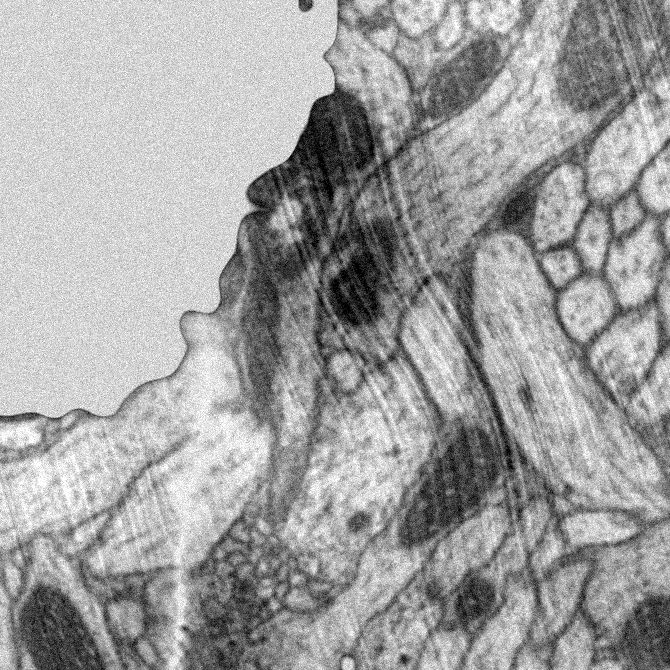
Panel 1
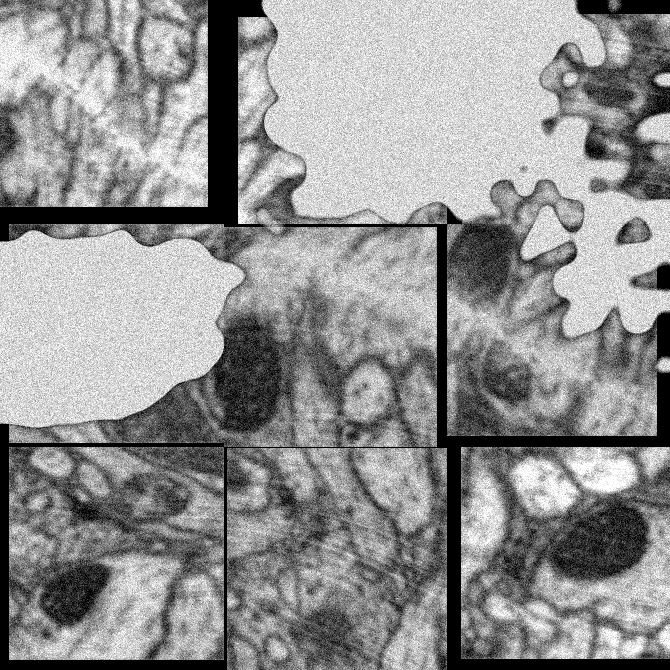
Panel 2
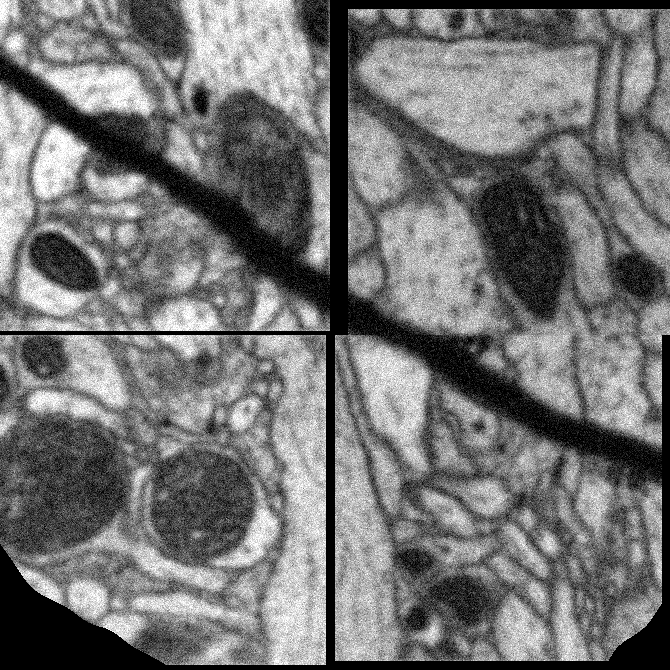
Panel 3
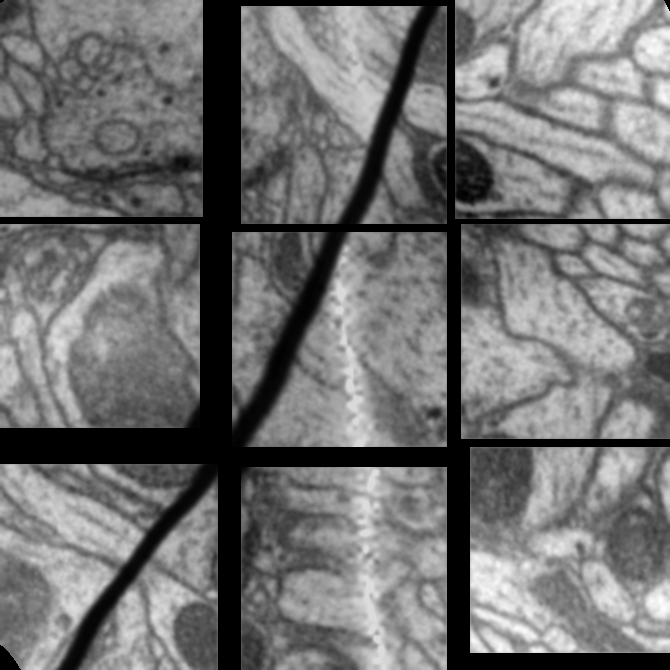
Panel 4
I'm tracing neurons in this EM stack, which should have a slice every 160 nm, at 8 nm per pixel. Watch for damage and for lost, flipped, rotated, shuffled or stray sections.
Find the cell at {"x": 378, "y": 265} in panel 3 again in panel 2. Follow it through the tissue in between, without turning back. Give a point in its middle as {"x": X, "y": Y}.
{"x": 367, "y": 393}

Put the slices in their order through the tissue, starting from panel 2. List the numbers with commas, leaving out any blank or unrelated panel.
2, 4, 1, 3

